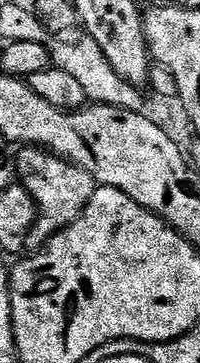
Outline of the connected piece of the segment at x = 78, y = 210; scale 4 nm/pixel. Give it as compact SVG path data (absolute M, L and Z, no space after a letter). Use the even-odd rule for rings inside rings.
M21 146L16 155L16 173L30 197L34 197L38 210L34 229L28 234L28 247L32 249L43 247L59 231L69 227L86 209L98 186L96 179L90 177L86 169L65 159L59 159L43 147Z

